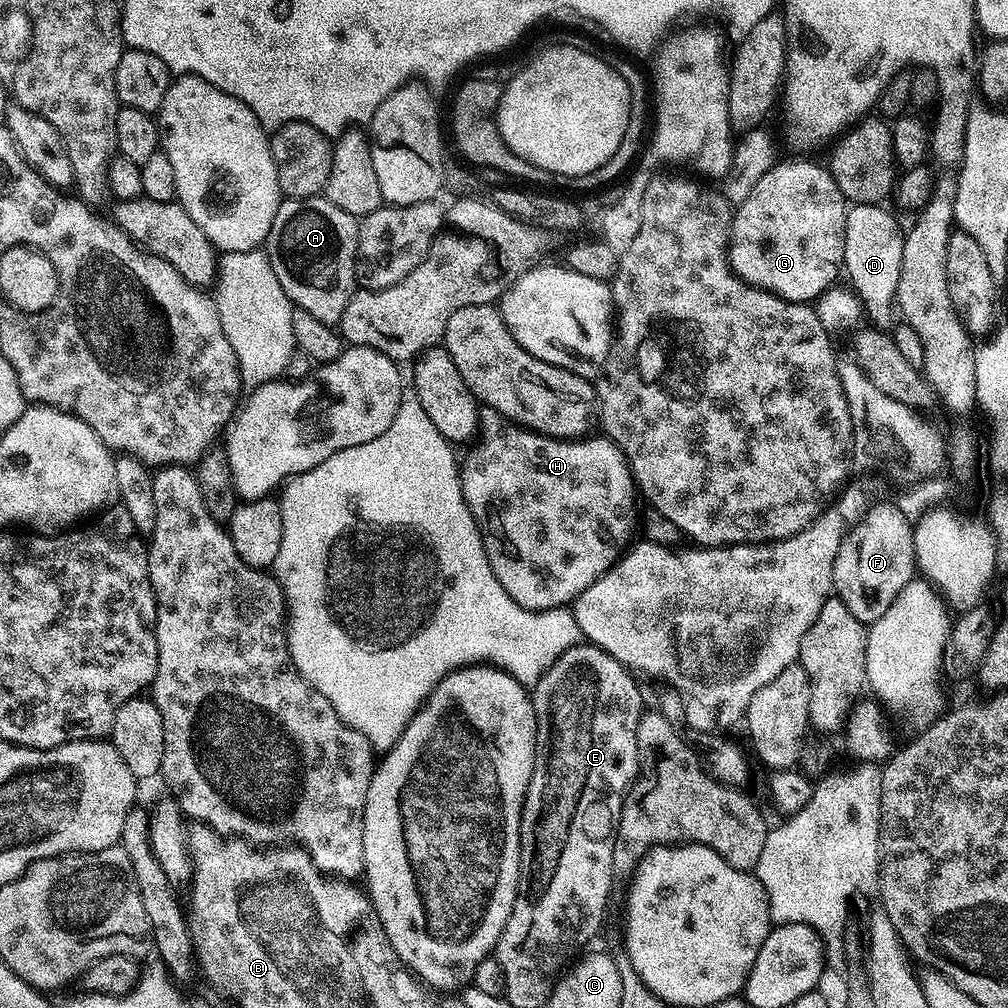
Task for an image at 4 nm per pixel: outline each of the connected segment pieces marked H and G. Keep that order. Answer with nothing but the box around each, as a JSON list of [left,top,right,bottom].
[[458,407,638,612],[728,160,849,302]]

